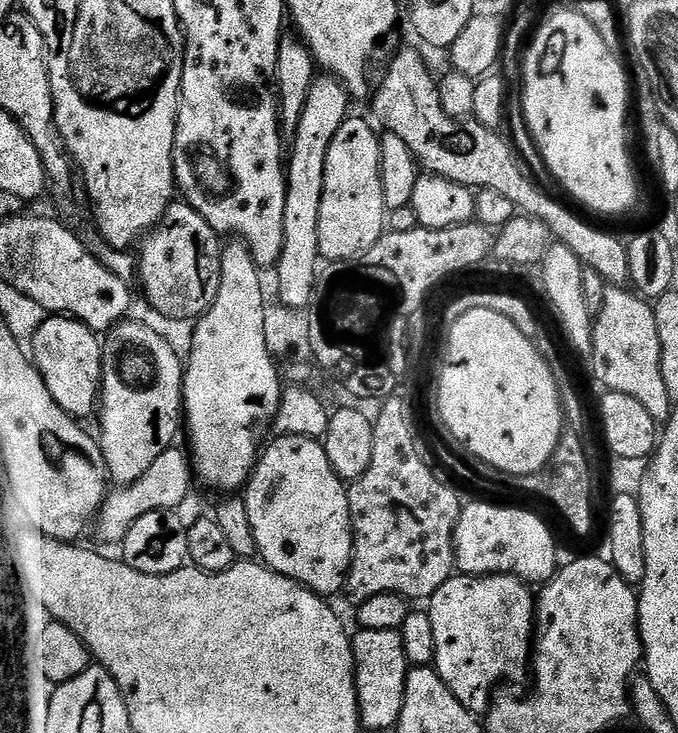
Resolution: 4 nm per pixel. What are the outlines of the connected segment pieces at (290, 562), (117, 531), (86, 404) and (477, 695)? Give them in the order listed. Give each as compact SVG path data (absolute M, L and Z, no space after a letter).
M277 435L276 441L268 449L259 453L256 466L249 476L246 487L242 492L242 499L246 506L246 514L250 514L250 530L254 530L254 542L259 559L278 574L306 586L317 596L332 598L336 591L343 589L348 582L348 571L352 565L352 519L350 518L350 502L348 501L348 488L345 481L330 466L330 458L326 458L326 450L319 439L311 436L282 436Z
M180 446L167 448L165 452L158 454L154 466L150 466L150 470L146 470L146 474L138 478L138 482L109 491L104 498L104 505L96 513L94 532L96 528L97 534L106 543L119 545L126 538L130 526L134 526L134 522L138 522L142 514L179 509L181 507L179 504L187 498L188 491L192 488L192 480L194 484L194 469L189 453L185 449L183 452Z
M52 314L38 327L37 336L33 339L34 363L42 374L54 402L66 410L66 414L77 418L85 418L97 411L100 390L104 378L104 350L102 340L92 329L87 328L81 320L67 314Z
M454 574L432 595L431 600L427 601L426 611L430 623L434 626L434 654L436 655L434 667L436 673L442 678L442 682L446 682L450 694L454 694L454 698L458 698L458 702L462 702L462 706L466 706L468 712L473 714L487 713L494 699L494 693L497 691L495 688L499 686L500 680L514 675L519 668L527 669L529 667L530 657L534 652L534 625L536 622L536 600L534 599L533 589L525 581L518 579L517 576L466 576Z

